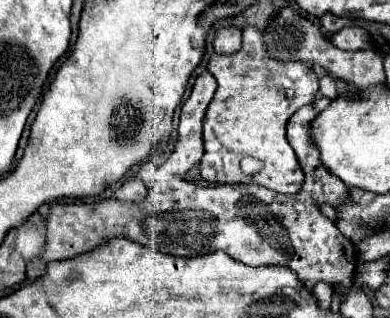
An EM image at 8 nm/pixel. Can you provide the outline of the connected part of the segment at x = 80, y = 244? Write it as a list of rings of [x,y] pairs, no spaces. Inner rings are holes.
[[[203,71],[195,79],[189,99],[183,103],[181,119],[179,119],[179,139],[177,139],[175,151],[171,153],[163,165],[155,167],[155,164],[150,160],[141,165],[139,177],[147,183],[147,189],[149,189],[147,197],[141,201],[141,209],[139,209],[139,205],[133,207],[133,203],[125,203],[125,201],[117,201],[117,199],[105,199],[99,203],[57,203],[51,207],[51,215],[47,219],[45,249],[43,249],[41,257],[35,257],[27,263],[27,277],[29,279],[41,277],[45,273],[45,265],[51,261],[71,259],[75,255],[91,251],[97,245],[101,245],[101,241],[105,243],[109,237],[127,237],[127,239],[133,239],[135,243],[155,249],[155,251],[179,255],[179,257],[195,257],[195,255],[211,253],[215,249],[223,249],[227,255],[231,255],[233,259],[247,263],[247,265],[285,265],[285,267],[293,269],[305,285],[315,285],[317,281],[327,281],[333,287],[339,287],[337,291],[343,297],[347,295],[347,291],[351,287],[355,263],[357,263],[355,247],[347,237],[343,237],[343,233],[339,233],[337,225],[321,213],[321,205],[339,207],[339,205],[349,203],[351,195],[349,195],[347,185],[343,185],[343,181],[339,181],[339,177],[331,175],[319,163],[319,151],[309,139],[309,123],[317,117],[317,111],[311,105],[305,105],[287,123],[287,141],[295,149],[297,159],[301,159],[301,165],[305,171],[305,183],[299,193],[279,195],[279,193],[271,193],[269,189],[259,187],[259,185],[199,187],[199,185],[189,183],[185,175],[193,165],[197,165],[201,161],[201,157],[205,153],[205,149],[203,149],[203,117],[205,117],[207,105],[213,99],[215,89],[217,89],[215,77],[209,71]]]

